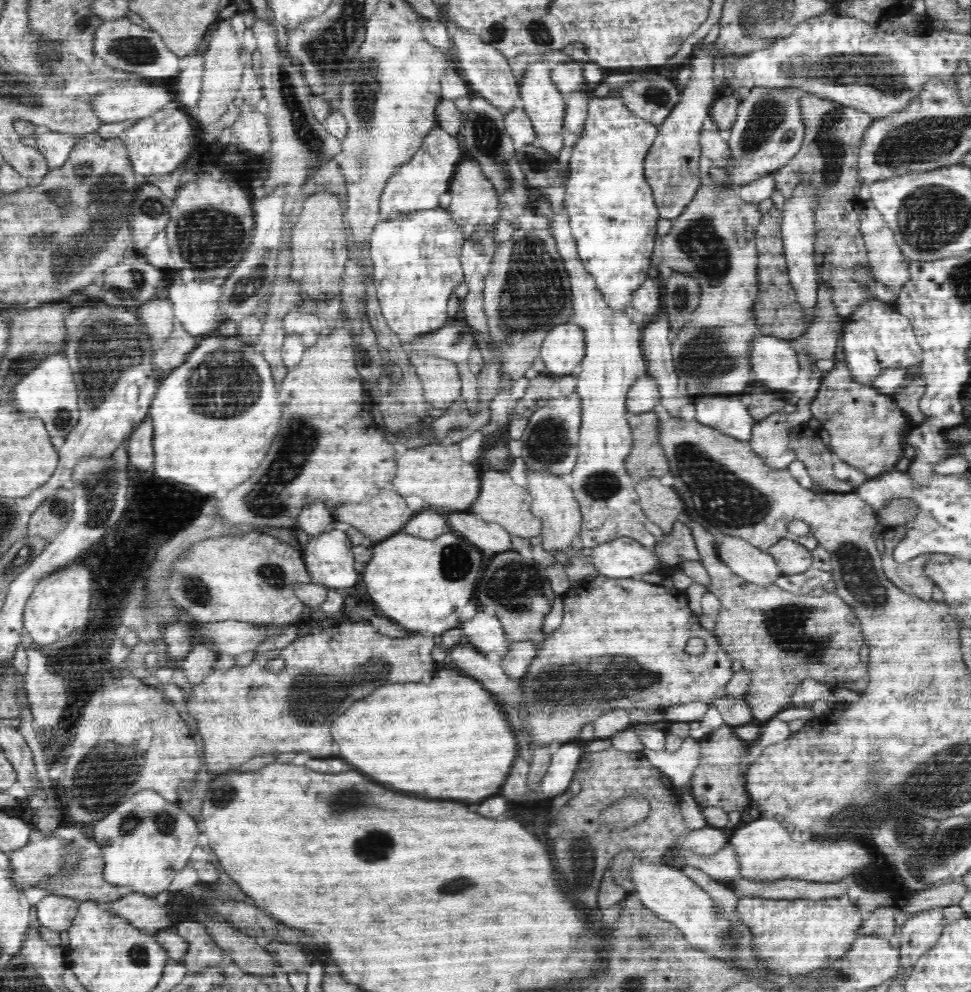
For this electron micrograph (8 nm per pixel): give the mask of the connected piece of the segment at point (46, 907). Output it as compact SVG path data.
M46 895L36 906L36 920L41 928L55 931L70 928L72 919L76 916L79 901L64 895Z

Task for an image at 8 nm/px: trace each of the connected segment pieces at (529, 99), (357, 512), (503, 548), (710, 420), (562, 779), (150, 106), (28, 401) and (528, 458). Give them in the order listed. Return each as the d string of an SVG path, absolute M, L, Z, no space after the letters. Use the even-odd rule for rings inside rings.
M534 62L529 64L519 82L519 97L521 98L521 107L529 116L532 127L535 130L537 146L545 150L550 157L562 158L560 150L564 146L563 126L564 115L566 110L566 95L555 85L551 79L551 62Z
M388 488L380 490L380 494L374 496L370 502L344 504L334 510L336 514L333 518L361 530L368 542L380 542L382 538L402 531L402 526L414 514L402 496Z
M470 511L450 514L446 516L446 521L452 532L466 537L472 545L479 546L481 550L491 550L495 554L513 550L510 532L496 522L487 523Z
M702 396L696 404L689 406L696 406L691 413L696 414L694 417L698 422L734 438L749 440L756 420L749 413L746 402L742 404L738 398L726 396Z
M562 744L550 758L548 772L542 778L542 793L547 798L554 798L567 792L578 764L584 756L582 744Z
M128 84L124 88L108 88L108 90L100 92L90 104L94 108L95 116L100 118L102 122L116 123L136 122L142 118L148 118L150 113L160 110L172 100L174 100L172 96L160 86L154 86L154 84Z
M64 354L48 356L44 360L44 364L40 364L36 370L26 374L16 384L14 394L16 394L16 400L20 402L22 410L34 410L34 414L38 414L38 418L42 418L46 422L50 436L65 438L78 422L78 390L76 390L72 370L70 370Z
M576 392L570 396L550 399L546 406L536 409L529 418L524 434L520 437L523 449L521 458L530 471L550 473L567 477L572 473L579 458L579 428L581 425L581 402Z

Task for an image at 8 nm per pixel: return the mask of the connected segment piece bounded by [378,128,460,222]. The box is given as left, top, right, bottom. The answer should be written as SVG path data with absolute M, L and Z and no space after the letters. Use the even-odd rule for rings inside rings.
M440 128L432 132L430 138L426 138L426 142L418 150L418 154L414 154L414 158L406 166L400 166L396 174L387 180L388 184L384 187L380 198L380 214L378 214L380 220L384 222L398 218L402 214L439 206L438 198L440 194L449 190L448 184L450 178L454 176L458 162L460 162L460 144L456 144L456 140Z

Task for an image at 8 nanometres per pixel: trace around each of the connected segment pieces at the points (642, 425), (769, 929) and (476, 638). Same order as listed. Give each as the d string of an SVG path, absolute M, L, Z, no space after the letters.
M654 410L642 414L629 413L627 418L631 428L630 456L626 458L626 471L634 483L646 478L662 478L669 471L669 461L658 444L658 428L654 428Z
M848 894L841 897L826 897L825 899L767 899L758 895L739 899L735 916L742 922L754 926L750 931L755 935L754 951L760 957L760 961L774 962L782 966L782 970L790 970L790 974L795 975L805 973L807 970L814 970L814 967L826 966L827 960L842 958L850 947L854 945L859 936L858 928L862 926L864 916L858 907L850 901Z
M478 610L474 618L466 620L461 628L466 630L463 632L464 640L474 648L491 653L497 659L506 656L510 643L506 641L500 619L490 612Z

